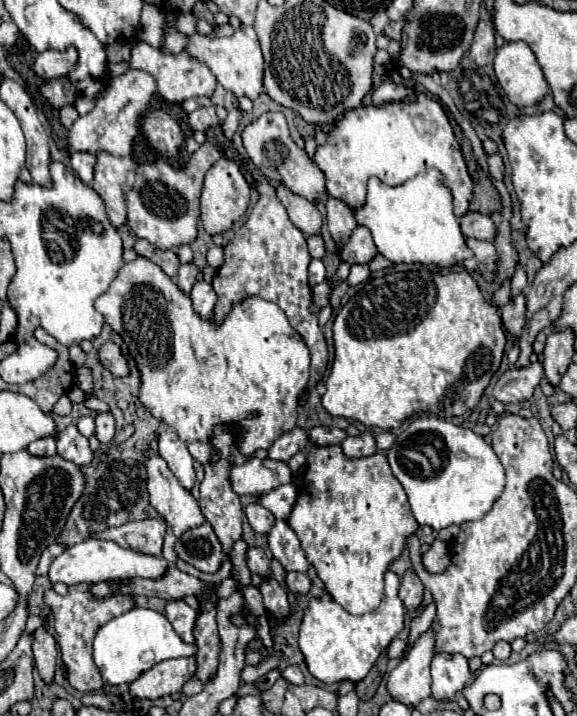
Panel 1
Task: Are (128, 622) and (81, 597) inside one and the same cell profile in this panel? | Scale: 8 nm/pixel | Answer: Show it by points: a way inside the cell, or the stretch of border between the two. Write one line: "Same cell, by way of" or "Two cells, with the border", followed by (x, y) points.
Two cells, with the border (105, 686), (99, 669), (97, 669), (97, 665), (93, 661), (93, 641), (97, 631), (105, 623), (134, 609), (136, 606)

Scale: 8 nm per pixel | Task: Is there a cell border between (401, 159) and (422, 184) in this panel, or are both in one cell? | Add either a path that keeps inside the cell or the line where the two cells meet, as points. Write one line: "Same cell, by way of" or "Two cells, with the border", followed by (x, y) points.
Two cells, with the border (387, 185), (396, 187), (400, 184), (405, 184), (417, 175), (424, 174), (429, 169), (435, 168), (443, 174), (444, 182), (448, 185), (449, 190)

